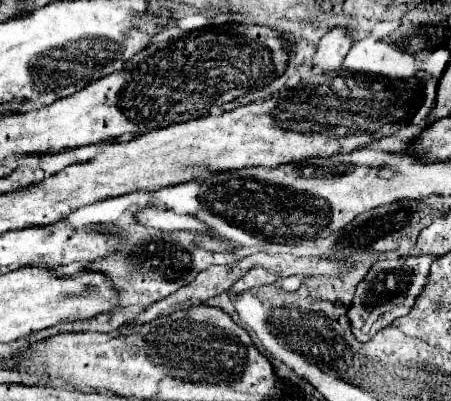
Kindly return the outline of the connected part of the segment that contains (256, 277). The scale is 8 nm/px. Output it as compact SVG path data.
M254 268L254 270L250 270L244 278L240 278L240 280L234 284L234 290L236 290L236 292L244 292L244 290L250 290L250 288L274 284L276 280L278 280L278 276L266 272L264 268Z

